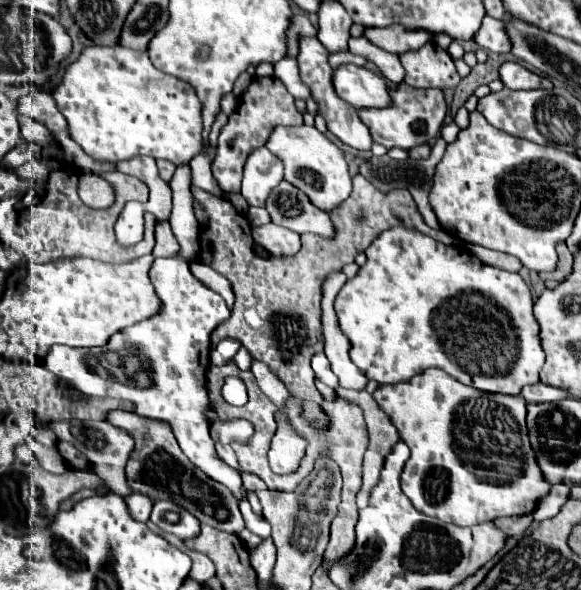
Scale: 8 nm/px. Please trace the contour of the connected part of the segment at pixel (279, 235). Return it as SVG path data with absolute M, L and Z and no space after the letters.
M264 224L252 230L256 244L264 246L272 256L292 256L300 250L300 236L278 224Z

